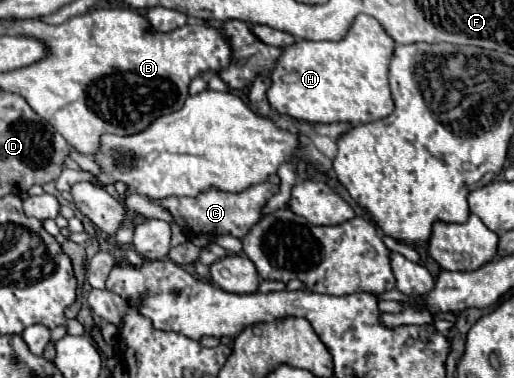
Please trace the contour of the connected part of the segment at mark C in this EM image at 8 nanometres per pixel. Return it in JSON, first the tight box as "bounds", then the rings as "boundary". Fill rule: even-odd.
{"bounds":[153,183,279,239],"boundary":[[[259,183],[249,187],[243,193],[223,193],[217,189],[209,189],[197,197],[167,197],[167,199],[159,199],[153,201],[157,205],[161,205],[163,209],[167,209],[173,217],[173,221],[189,231],[189,233],[203,233],[203,235],[233,235],[243,239],[251,227],[255,225],[255,221],[259,221],[261,217],[261,209],[267,203],[269,197],[273,197],[279,191],[279,185],[273,183]]]}

